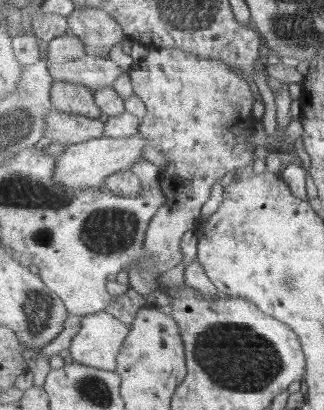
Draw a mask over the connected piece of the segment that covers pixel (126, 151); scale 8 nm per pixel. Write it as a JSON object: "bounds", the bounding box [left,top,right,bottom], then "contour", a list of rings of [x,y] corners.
{"bounds":[52,133,147,189],"contour":[[[137,133],[127,138],[109,138],[101,136],[88,141],[68,145],[57,155],[52,180],[57,184],[63,184],[67,189],[79,189],[84,187],[97,187],[102,185],[109,176],[121,171],[129,171],[137,161],[145,161],[142,158],[143,148],[147,140]]]}

